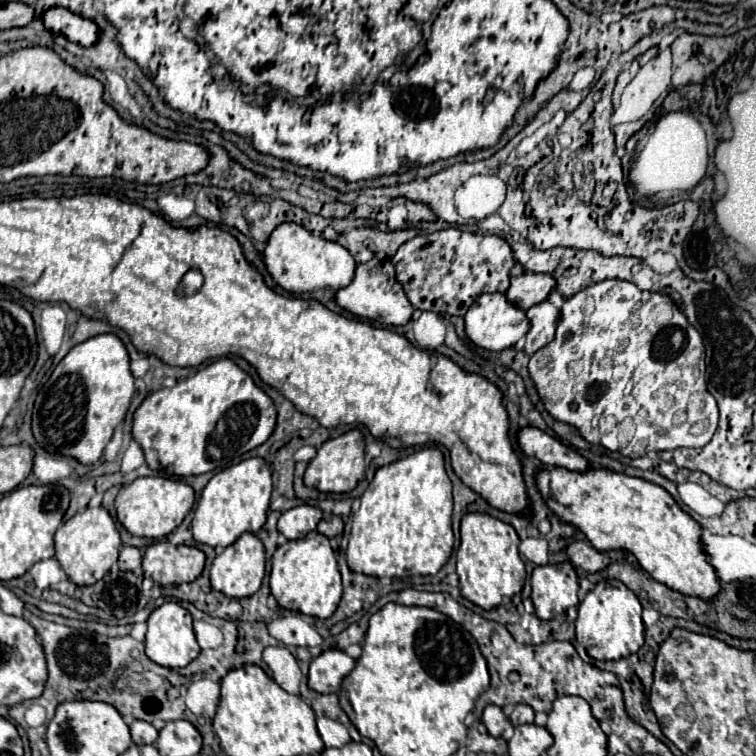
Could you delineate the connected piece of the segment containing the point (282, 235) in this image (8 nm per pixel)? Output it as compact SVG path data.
M284 222L272 230L266 248L262 252L262 258L266 270L276 280L276 284L292 294L304 294L316 288L338 290L354 278L356 268L354 258L344 246L340 246L338 242L330 242L322 236L316 236L302 224L294 222Z

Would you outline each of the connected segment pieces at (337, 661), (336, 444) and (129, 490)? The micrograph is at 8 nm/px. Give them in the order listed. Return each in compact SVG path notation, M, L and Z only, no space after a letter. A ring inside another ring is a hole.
M326 650L310 662L308 686L320 694L338 692L344 676L354 668L354 660L342 650Z
M350 430L342 436L326 440L318 448L318 454L310 460L306 474L304 474L304 484L308 488L316 488L320 492L350 492L350 490L354 490L356 484L365 479L364 450L364 436L358 430Z
M142 476L136 478L132 484L124 486L116 496L116 512L118 522L134 536L154 538L160 540L174 532L184 516L194 506L194 488L182 480L162 478L162 476Z

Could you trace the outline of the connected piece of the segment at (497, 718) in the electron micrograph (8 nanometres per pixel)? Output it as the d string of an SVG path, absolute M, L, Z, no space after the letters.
M486 706L484 714L482 714L482 722L486 724L486 728L492 736L500 736L504 730L508 730L512 726L500 706Z

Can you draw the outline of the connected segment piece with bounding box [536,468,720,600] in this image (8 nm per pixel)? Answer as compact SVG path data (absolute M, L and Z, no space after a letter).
M542 468L536 472L536 486L546 506L564 522L580 528L596 550L632 552L652 578L686 596L708 600L718 594L718 576L700 546L700 524L662 486L604 468L592 468L588 474Z

